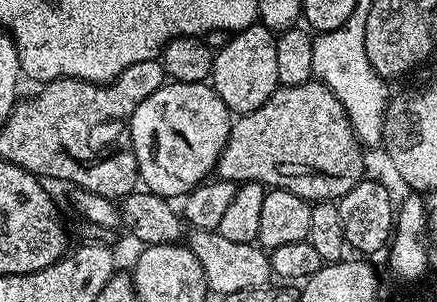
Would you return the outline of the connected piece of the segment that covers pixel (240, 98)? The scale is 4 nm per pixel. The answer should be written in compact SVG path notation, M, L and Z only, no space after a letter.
M260 22L232 34L231 40L220 51L214 52L209 80L215 92L225 101L228 111L236 116L247 115L253 109L261 109L265 101L281 86L277 77L276 32Z

